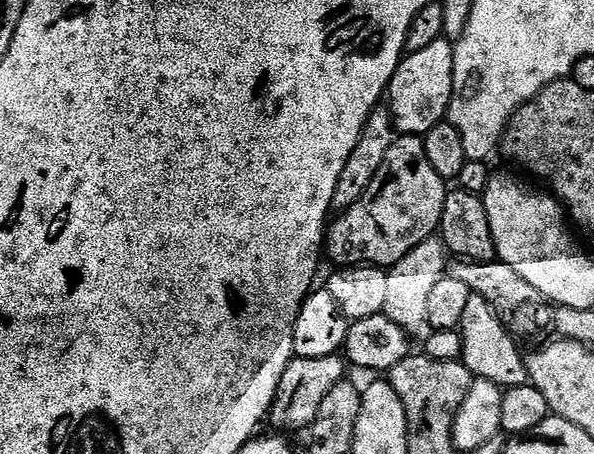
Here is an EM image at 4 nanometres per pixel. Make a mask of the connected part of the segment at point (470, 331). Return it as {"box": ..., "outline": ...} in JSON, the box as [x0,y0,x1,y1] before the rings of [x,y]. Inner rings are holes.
{"box":[460,294,530,390],"outline":[[[471,294],[468,298],[460,331],[462,333],[461,363],[466,365],[471,377],[496,382],[504,390],[530,383],[527,357],[524,352],[522,356],[517,342],[514,341],[517,339],[510,329],[502,325],[492,306],[488,306],[488,302],[484,302],[482,296]]]}

